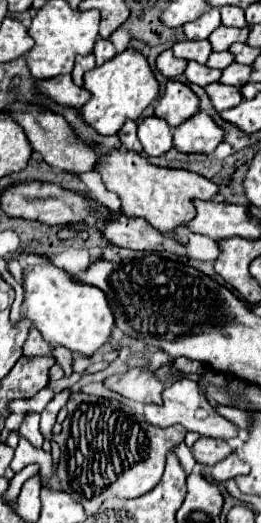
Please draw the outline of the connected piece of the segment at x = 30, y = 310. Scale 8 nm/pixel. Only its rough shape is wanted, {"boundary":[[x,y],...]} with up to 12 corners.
{"boundary":[[48,261],[24,279],[26,317],[92,357],[114,315],[98,287]]}

